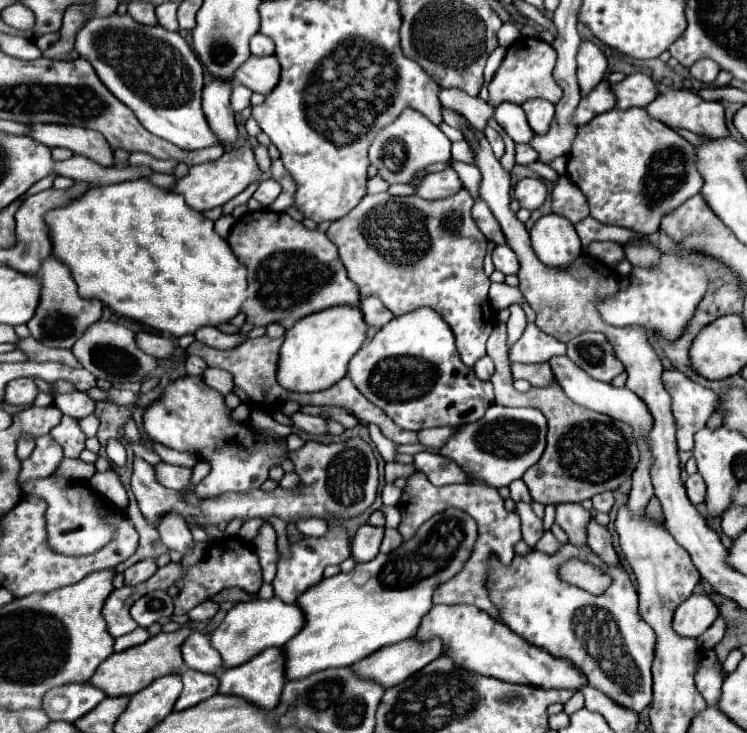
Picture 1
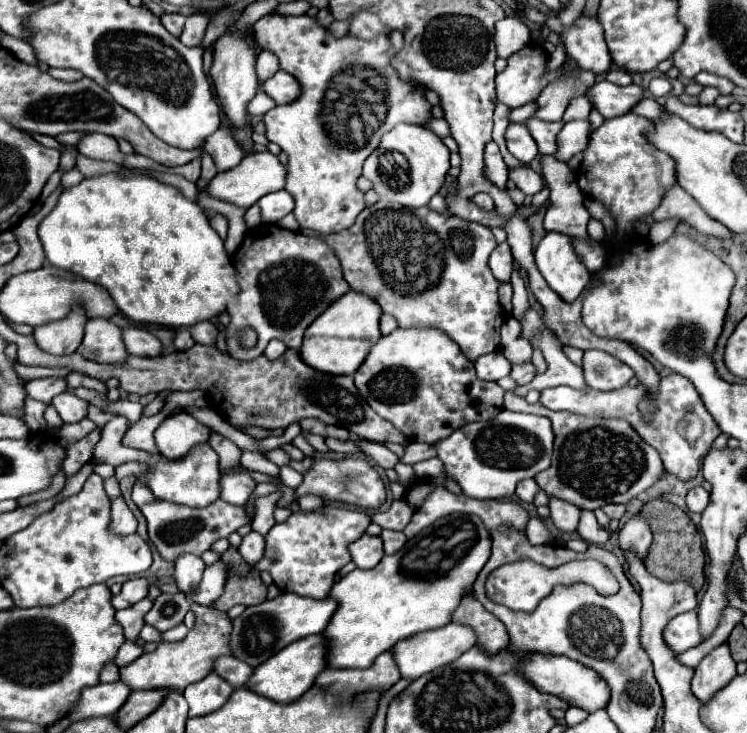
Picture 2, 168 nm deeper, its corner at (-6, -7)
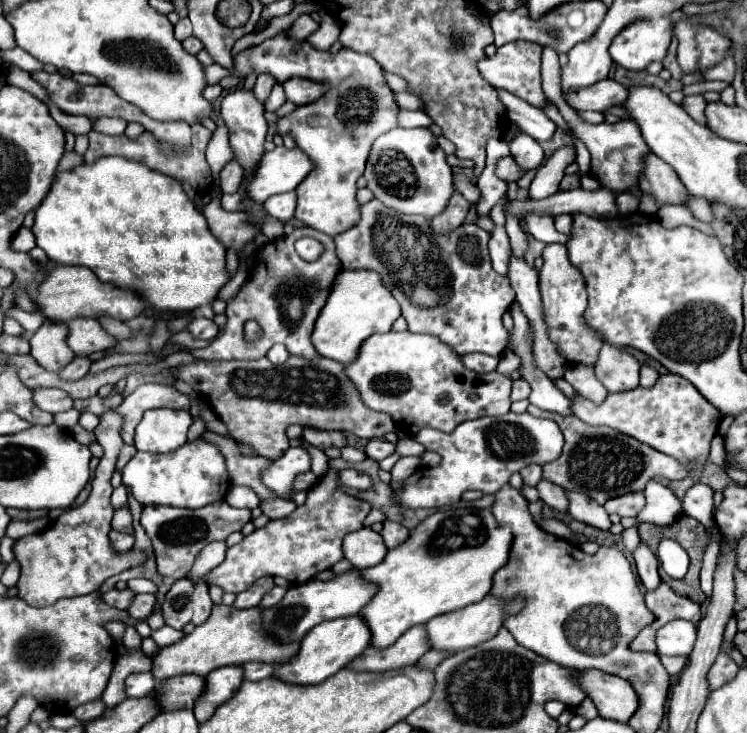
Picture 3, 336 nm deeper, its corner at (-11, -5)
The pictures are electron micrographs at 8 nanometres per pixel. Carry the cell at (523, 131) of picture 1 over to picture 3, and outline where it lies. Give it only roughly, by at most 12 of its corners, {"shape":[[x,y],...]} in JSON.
{"shape":[[520,133],[510,141],[510,155],[522,171],[540,167],[538,141]]}

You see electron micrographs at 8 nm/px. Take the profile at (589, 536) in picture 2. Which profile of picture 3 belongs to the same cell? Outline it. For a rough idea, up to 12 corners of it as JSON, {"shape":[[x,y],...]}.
{"shape":[[566,491],[568,513],[592,527],[610,529],[602,505],[578,491]]}

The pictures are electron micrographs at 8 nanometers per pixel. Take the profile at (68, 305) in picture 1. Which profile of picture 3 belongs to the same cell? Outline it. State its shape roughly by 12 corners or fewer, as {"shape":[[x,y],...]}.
{"shape":[[58,321],[30,337],[32,357],[46,371],[72,359],[66,329]]}

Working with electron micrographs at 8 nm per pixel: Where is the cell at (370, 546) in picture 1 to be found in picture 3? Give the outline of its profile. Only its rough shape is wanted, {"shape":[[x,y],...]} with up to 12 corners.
{"shape":[[370,527],[348,533],[344,559],[358,569],[378,565],[388,549]]}

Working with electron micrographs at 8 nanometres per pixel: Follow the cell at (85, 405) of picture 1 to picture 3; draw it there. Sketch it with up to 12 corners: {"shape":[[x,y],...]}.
{"shape":[[32,389],[32,401],[48,413],[72,409],[60,389]]}

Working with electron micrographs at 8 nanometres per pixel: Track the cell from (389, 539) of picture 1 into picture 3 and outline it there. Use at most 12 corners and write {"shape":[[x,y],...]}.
{"shape":[[384,521],[382,537],[388,549],[408,539],[408,529]]}

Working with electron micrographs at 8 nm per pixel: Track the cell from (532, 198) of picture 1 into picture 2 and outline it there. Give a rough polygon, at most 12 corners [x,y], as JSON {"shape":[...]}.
{"shape":[[531,167],[509,169],[525,195],[535,195],[545,187],[541,175]]}

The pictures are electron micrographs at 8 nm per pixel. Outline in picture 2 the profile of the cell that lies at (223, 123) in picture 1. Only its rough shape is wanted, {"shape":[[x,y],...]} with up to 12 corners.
{"shape":[[231,125],[207,137],[205,151],[217,171],[239,165],[245,151]]}

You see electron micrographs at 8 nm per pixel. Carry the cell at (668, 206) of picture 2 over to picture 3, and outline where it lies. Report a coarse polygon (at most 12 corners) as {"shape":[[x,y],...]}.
{"shape":[[652,153],[644,159],[640,191],[658,205],[684,203],[676,171]]}

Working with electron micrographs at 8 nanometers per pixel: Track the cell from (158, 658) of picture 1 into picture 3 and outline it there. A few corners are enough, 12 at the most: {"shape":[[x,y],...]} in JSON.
{"shape":[[214,605],[154,657],[156,681],[224,665],[294,659],[262,629],[262,607]]}

